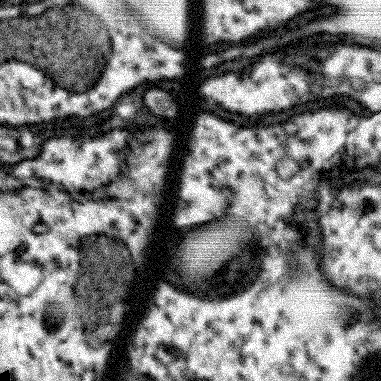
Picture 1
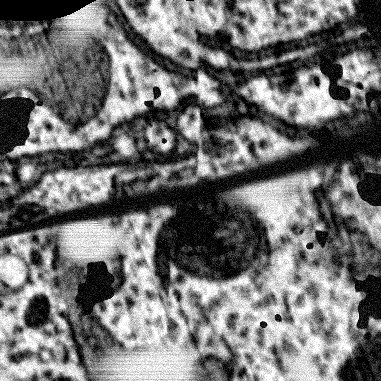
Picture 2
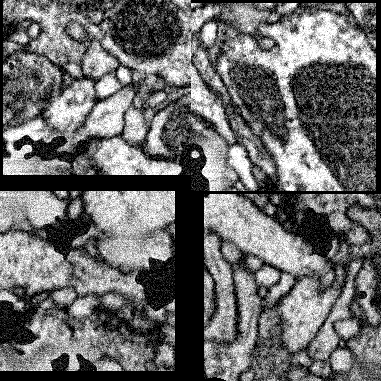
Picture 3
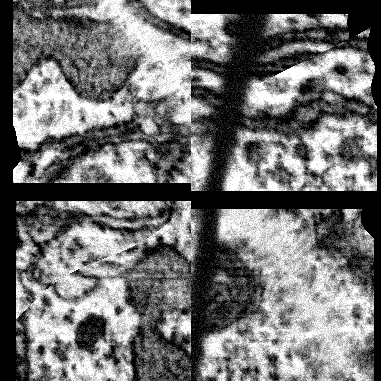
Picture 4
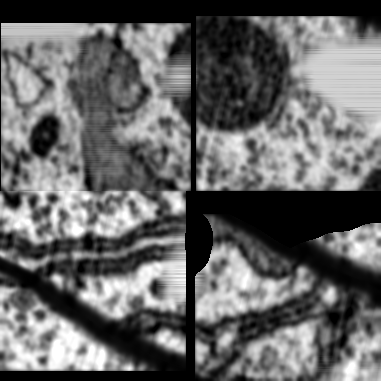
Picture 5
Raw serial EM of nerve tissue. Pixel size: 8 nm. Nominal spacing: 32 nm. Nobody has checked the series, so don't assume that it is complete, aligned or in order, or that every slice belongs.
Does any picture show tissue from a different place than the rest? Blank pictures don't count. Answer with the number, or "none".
3

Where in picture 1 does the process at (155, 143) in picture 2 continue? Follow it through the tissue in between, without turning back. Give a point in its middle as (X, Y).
(162, 103)

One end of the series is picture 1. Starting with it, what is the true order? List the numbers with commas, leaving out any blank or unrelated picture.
1, 2, 5, 4

